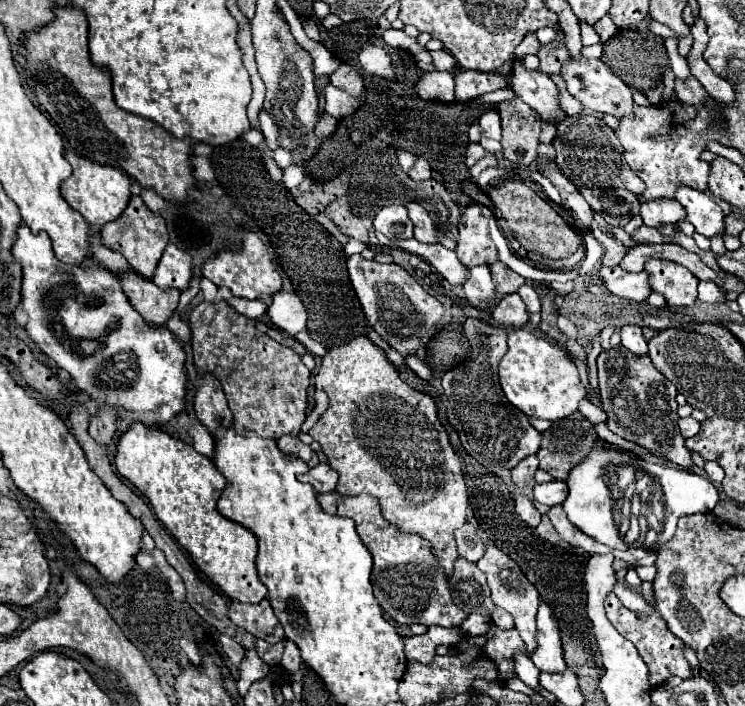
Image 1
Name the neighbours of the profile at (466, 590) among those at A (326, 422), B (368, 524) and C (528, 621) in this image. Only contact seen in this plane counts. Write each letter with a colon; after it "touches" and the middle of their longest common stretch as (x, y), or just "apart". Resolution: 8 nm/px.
A: touches (453, 566)
B: touches (453, 600)
C: touches (486, 584)

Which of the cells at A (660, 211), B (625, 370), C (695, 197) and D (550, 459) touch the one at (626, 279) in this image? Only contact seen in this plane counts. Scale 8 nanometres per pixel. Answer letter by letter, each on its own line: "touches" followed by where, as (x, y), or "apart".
A: apart
B: apart
C: apart
D: apart

